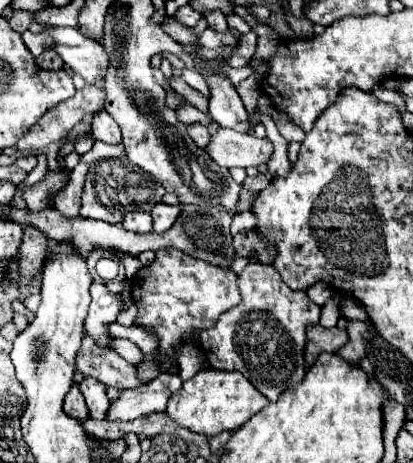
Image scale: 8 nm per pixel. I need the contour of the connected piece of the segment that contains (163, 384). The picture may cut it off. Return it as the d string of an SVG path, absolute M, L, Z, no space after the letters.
M164 372L160 374L160 378L140 388L124 390L120 398L112 402L106 418L108 420L134 420L140 416L164 412L170 394L180 390L180 386L182 386L182 380L178 374Z

